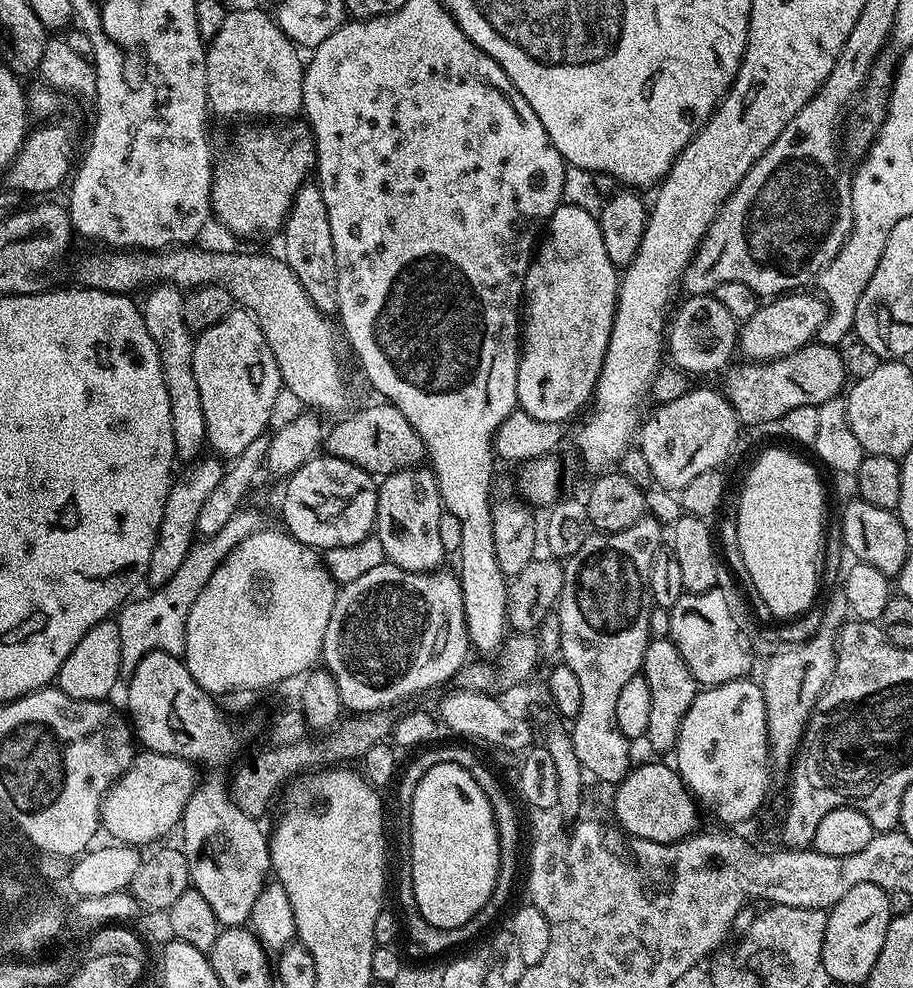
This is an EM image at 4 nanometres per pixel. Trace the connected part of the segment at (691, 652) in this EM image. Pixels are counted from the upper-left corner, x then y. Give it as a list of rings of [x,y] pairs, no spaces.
[[[720,590],[710,592],[690,592],[678,598],[670,609],[670,639],[678,646],[678,654],[690,666],[690,674],[694,674],[697,685],[711,686],[714,684],[725,684],[735,680],[743,680],[749,675],[752,668],[752,652],[732,617],[732,608],[728,605],[726,597]]]

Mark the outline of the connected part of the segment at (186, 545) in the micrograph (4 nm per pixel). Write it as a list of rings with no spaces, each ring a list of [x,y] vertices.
[[[215,457],[200,458],[193,461],[181,477],[173,481],[172,488],[167,494],[166,506],[163,507],[162,522],[159,523],[159,530],[156,532],[155,546],[151,551],[148,567],[145,571],[147,583],[157,588],[164,585],[174,576],[189,552],[195,536],[199,510],[207,499],[207,495],[218,486],[223,476],[223,463]]]

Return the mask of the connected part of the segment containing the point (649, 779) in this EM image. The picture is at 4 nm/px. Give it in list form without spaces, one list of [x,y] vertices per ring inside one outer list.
[[[671,763],[633,767],[628,775],[615,785],[614,792],[616,797],[612,800],[612,808],[616,811],[617,822],[630,835],[641,836],[648,844],[675,844],[699,829],[696,827],[700,824],[701,809]]]

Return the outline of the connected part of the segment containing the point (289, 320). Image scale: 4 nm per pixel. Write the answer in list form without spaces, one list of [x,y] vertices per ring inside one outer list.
[[[173,246],[173,247],[171,247],[167,250],[104,250],[104,251],[101,251],[101,252],[104,252],[104,253],[101,254],[101,256],[92,256],[92,257],[89,258],[88,261],[85,262],[84,265],[81,266],[79,283],[81,285],[83,285],[83,287],[85,287],[85,288],[97,288],[98,290],[102,290],[103,292],[123,292],[125,294],[136,294],[136,291],[138,291],[139,288],[141,288],[141,290],[144,290],[144,289],[147,289],[149,286],[155,286],[155,285],[162,284],[162,283],[175,284],[176,287],[181,289],[181,290],[191,290],[193,288],[202,288],[206,284],[217,284],[218,287],[224,288],[227,292],[229,292],[230,295],[233,298],[233,301],[235,301],[235,303],[237,305],[239,305],[239,307],[241,309],[243,309],[243,311],[246,311],[249,314],[251,314],[251,316],[258,322],[258,326],[262,330],[262,334],[266,338],[266,342],[270,346],[270,350],[272,351],[272,353],[274,354],[274,358],[278,362],[278,370],[280,371],[280,379],[282,381],[283,387],[285,389],[287,389],[287,391],[288,391],[288,388],[289,388],[289,390],[292,391],[293,394],[296,395],[297,398],[300,399],[302,403],[309,404],[309,406],[312,407],[312,408],[309,408],[309,409],[319,410],[321,413],[324,413],[324,412],[340,412],[340,411],[341,411],[340,413],[343,413],[345,411],[345,409],[343,410],[343,408],[346,407],[347,404],[348,404],[348,384],[347,384],[346,381],[344,381],[344,368],[343,368],[342,365],[340,365],[340,352],[339,352],[338,349],[336,349],[336,332],[337,332],[337,329],[334,327],[334,324],[333,324],[334,329],[332,329],[332,324],[331,324],[330,321],[328,321],[328,320],[331,320],[331,319],[329,319],[329,317],[327,315],[325,315],[325,313],[318,311],[317,308],[314,306],[314,302],[312,301],[312,299],[310,299],[310,297],[306,294],[306,290],[302,290],[302,286],[298,282],[298,278],[294,278],[294,274],[290,270],[290,266],[288,265],[288,263],[285,262],[285,260],[283,260],[282,258],[277,258],[276,257],[276,260],[275,260],[275,258],[272,257],[272,256],[255,256],[255,254],[252,253],[252,252],[207,252],[207,250],[204,249],[204,248],[196,248],[196,247],[197,246]]]

